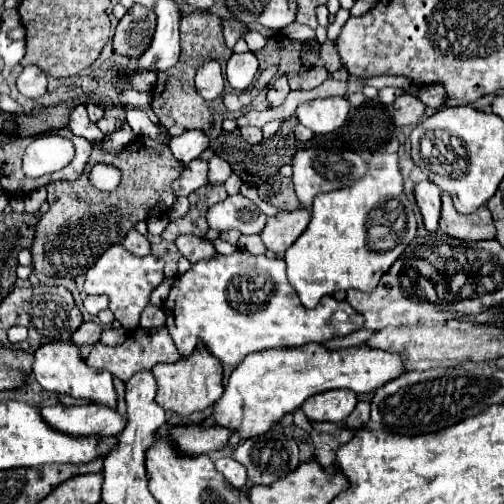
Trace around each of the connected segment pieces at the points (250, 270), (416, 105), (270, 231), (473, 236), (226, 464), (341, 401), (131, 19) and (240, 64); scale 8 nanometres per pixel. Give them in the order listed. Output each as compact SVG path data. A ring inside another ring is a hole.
M236 248L230 256L216 254L210 260L200 260L192 264L188 272L184 272L172 286L168 298L164 300L166 312L166 328L174 336L174 344L180 354L188 356L196 348L198 342L204 342L206 348L222 362L222 364L240 364L248 354L260 352L266 348L284 348L284 346L302 346L306 342L328 342L330 338L348 336L364 328L364 318L358 314L346 300L338 302L334 296L320 300L316 310L308 310L300 306L300 298L296 298L296 290L286 276L286 262L282 258L254 256L246 250ZM334 310L344 310L348 314L348 322L336 324L332 320Z
M402 94L394 100L394 122L396 126L418 124L426 112L426 104L412 94Z
M300 208L296 212L280 212L276 216L270 216L264 230L262 230L262 242L268 246L268 250L282 256L306 230L310 222L310 212Z
M442 192L442 218L440 230L460 240L492 240L496 238L496 226L488 206L480 206L480 210L472 214L460 214L452 206L452 198Z
M222 456L218 458L216 462L216 470L224 474L224 478L236 486L236 488L244 488L246 486L246 480L248 480L248 474L244 470L244 466L240 466L236 460L232 460L230 456Z
M328 390L308 398L302 412L312 422L342 422L356 406L356 394L352 390Z
M134 4L116 26L114 52L138 58L150 44L156 28L156 14L146 6Z
M252 52L232 54L232 58L226 64L226 78L230 86L238 92L248 90L248 86L256 78L256 72L258 72L258 60Z

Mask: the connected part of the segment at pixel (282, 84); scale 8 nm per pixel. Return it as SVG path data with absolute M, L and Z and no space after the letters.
M280 76L270 88L268 88L268 102L270 102L270 108L276 108L284 102L284 98L288 96L290 88L288 88L288 80L286 76Z

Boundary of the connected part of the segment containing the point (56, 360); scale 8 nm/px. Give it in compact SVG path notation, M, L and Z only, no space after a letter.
M48 342L48 344L40 346L40 350L34 352L32 372L38 380L38 384L46 390L68 394L72 398L88 398L98 404L108 404L112 408L116 406L112 374L108 374L108 370L90 368L80 354L80 346L76 346L74 342Z

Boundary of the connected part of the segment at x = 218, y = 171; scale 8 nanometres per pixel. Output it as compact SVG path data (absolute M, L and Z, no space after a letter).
M214 156L210 160L210 182L212 184L224 184L226 178L230 176L230 172L232 172L230 164L226 160L222 160L220 156Z

